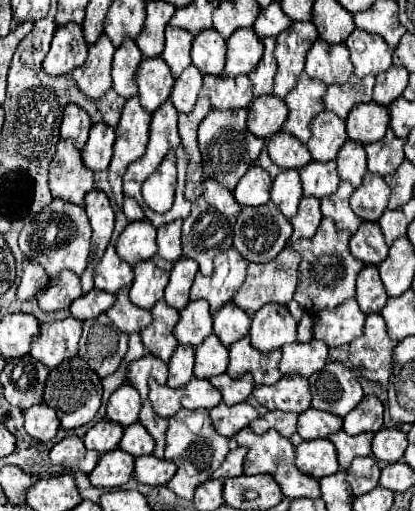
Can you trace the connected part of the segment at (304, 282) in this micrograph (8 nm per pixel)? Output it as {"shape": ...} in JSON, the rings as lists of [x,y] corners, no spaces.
{"shape":[[[322,219],[316,235],[312,239],[298,239],[290,247],[300,255],[300,269],[298,269],[298,287],[294,291],[294,301],[304,311],[322,311],[334,309],[342,305],[342,301],[354,297],[356,275],[362,269],[362,261],[352,257],[348,249],[352,233],[338,231],[330,219]]]}

